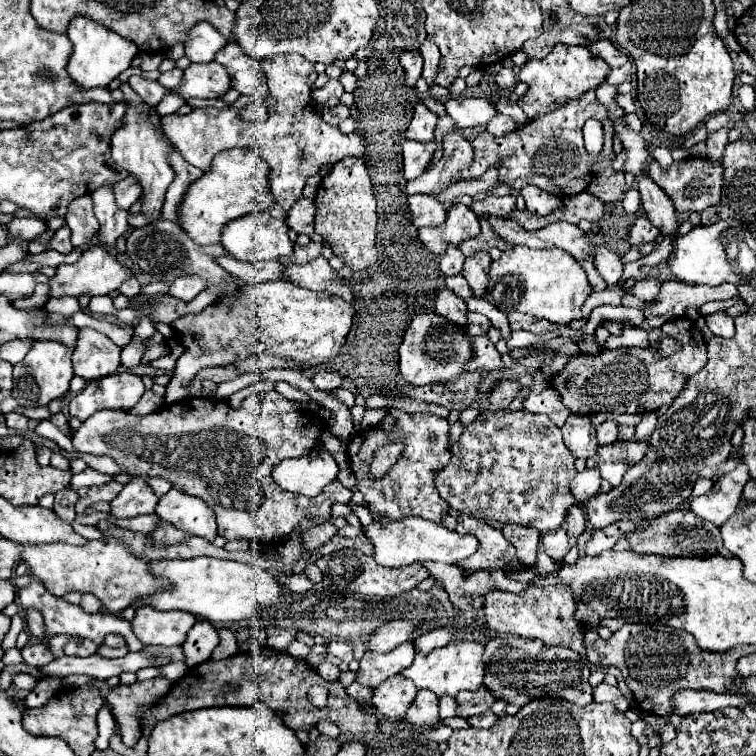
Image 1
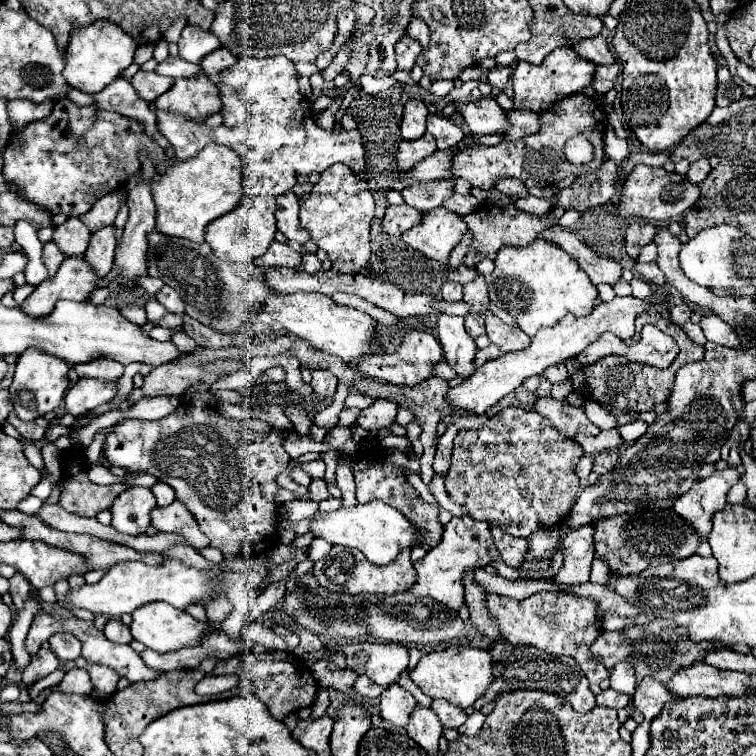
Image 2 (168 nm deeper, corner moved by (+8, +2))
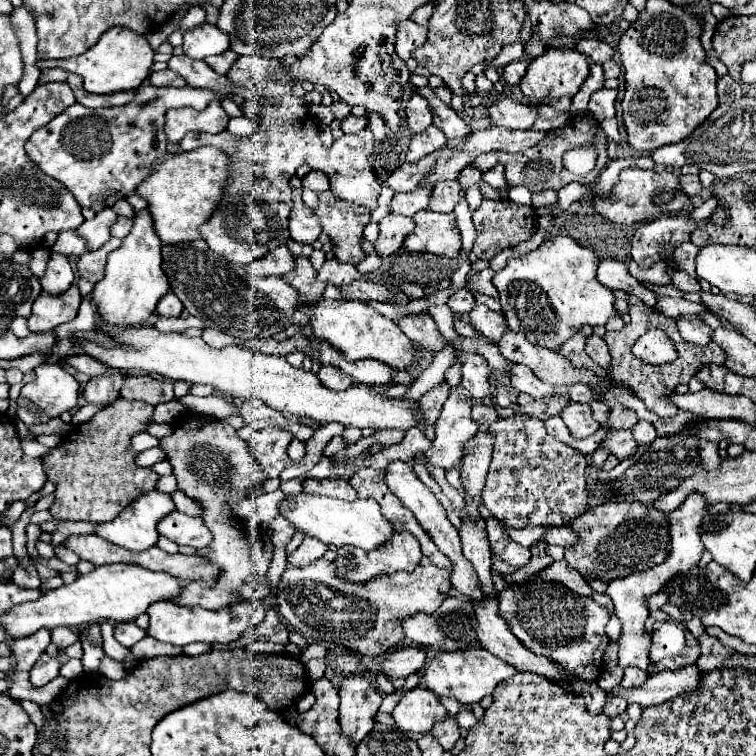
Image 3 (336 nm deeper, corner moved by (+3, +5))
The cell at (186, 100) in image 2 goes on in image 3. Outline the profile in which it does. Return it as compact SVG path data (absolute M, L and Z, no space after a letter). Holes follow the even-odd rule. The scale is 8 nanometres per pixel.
M210 101L206 109L196 111L192 107L168 109L164 131L168 135L168 143L180 143L188 131L206 131L220 133L226 129L230 117L222 109L220 101Z

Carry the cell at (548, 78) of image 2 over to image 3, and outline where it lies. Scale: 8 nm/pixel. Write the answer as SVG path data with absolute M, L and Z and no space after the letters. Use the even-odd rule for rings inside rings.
M546 49L540 57L536 57L530 65L526 75L520 79L520 89L526 99L540 101L540 99L558 99L558 97L574 97L582 83L588 77L588 59L582 57L576 49Z

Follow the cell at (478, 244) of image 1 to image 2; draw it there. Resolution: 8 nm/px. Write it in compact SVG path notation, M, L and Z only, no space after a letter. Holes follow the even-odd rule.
M483 204L481 208L477 208L477 212L471 212L467 216L463 216L465 224L469 226L469 230L473 232L473 244L471 244L471 250L469 254L465 256L465 262L467 266L475 268L475 264L479 264L483 258L495 258L499 248L501 246L525 246L525 244L531 244L533 240L537 240L539 232L549 228L551 226L551 216L543 216L543 218L537 218L537 216L531 216L519 208L515 208L515 204L509 204L509 206L497 206L497 204Z

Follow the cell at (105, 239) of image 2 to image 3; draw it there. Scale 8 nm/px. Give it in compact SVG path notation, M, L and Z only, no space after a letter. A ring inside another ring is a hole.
M112 237L112 239L110 239L108 243L104 243L100 249L84 253L84 255L80 257L80 261L78 261L78 273L80 273L80 277L84 277L84 279L88 279L88 281L92 281L92 283L100 281L100 279L104 277L104 267L106 267L106 257L108 257L108 253L114 251L114 249L118 249L118 247L120 247L120 239Z

